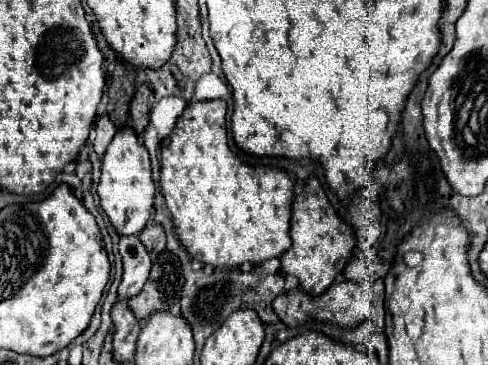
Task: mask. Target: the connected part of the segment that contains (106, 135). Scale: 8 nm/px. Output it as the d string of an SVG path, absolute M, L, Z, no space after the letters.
M104 113L100 119L98 119L98 123L96 123L96 131L98 131L98 135L96 135L96 141L94 141L94 151L102 157L104 155L104 151L106 151L106 147L110 145L110 141L112 141L112 137L116 135L116 125L110 121L110 117Z

